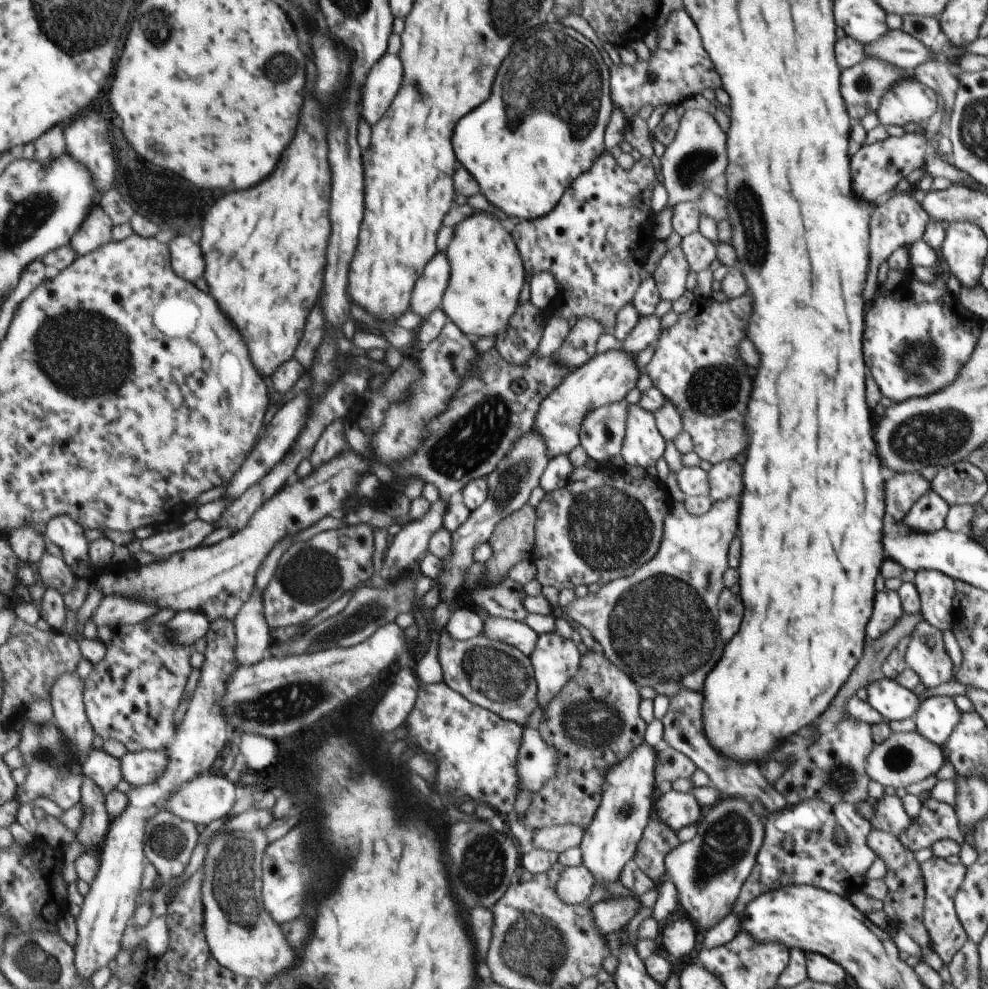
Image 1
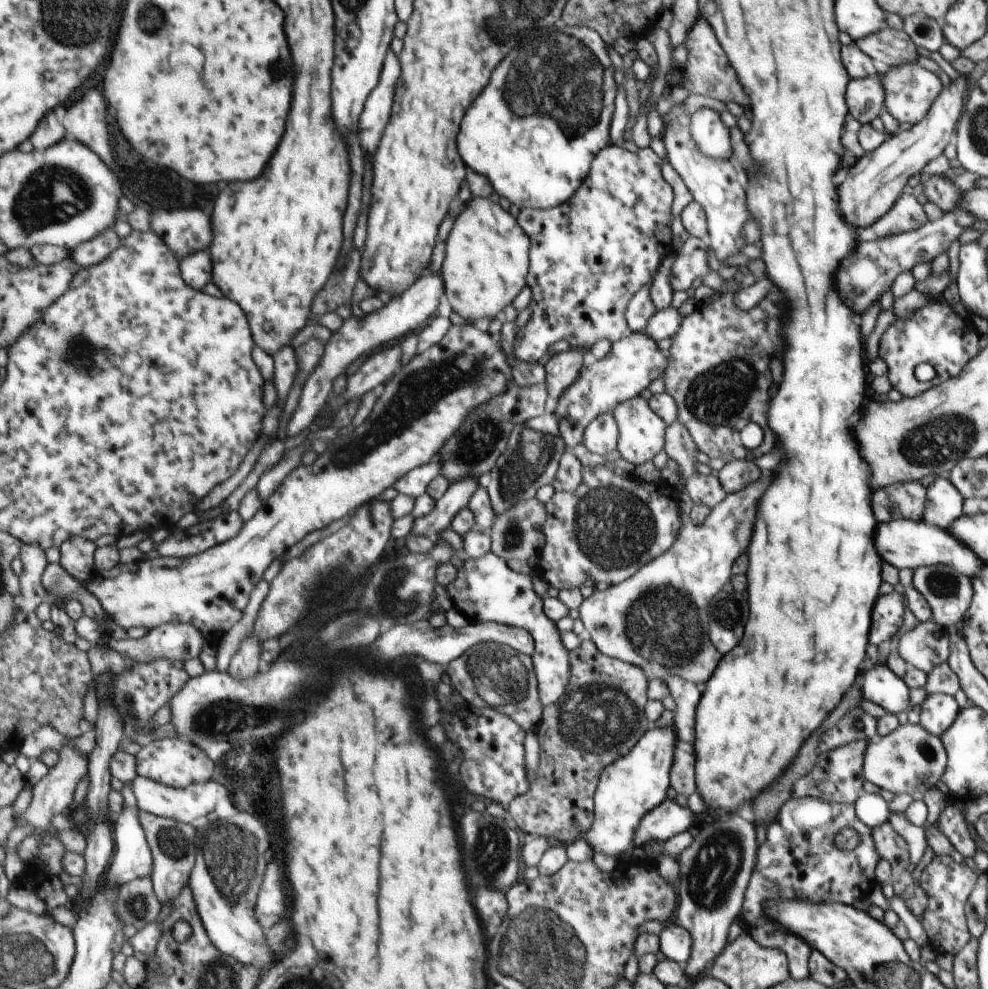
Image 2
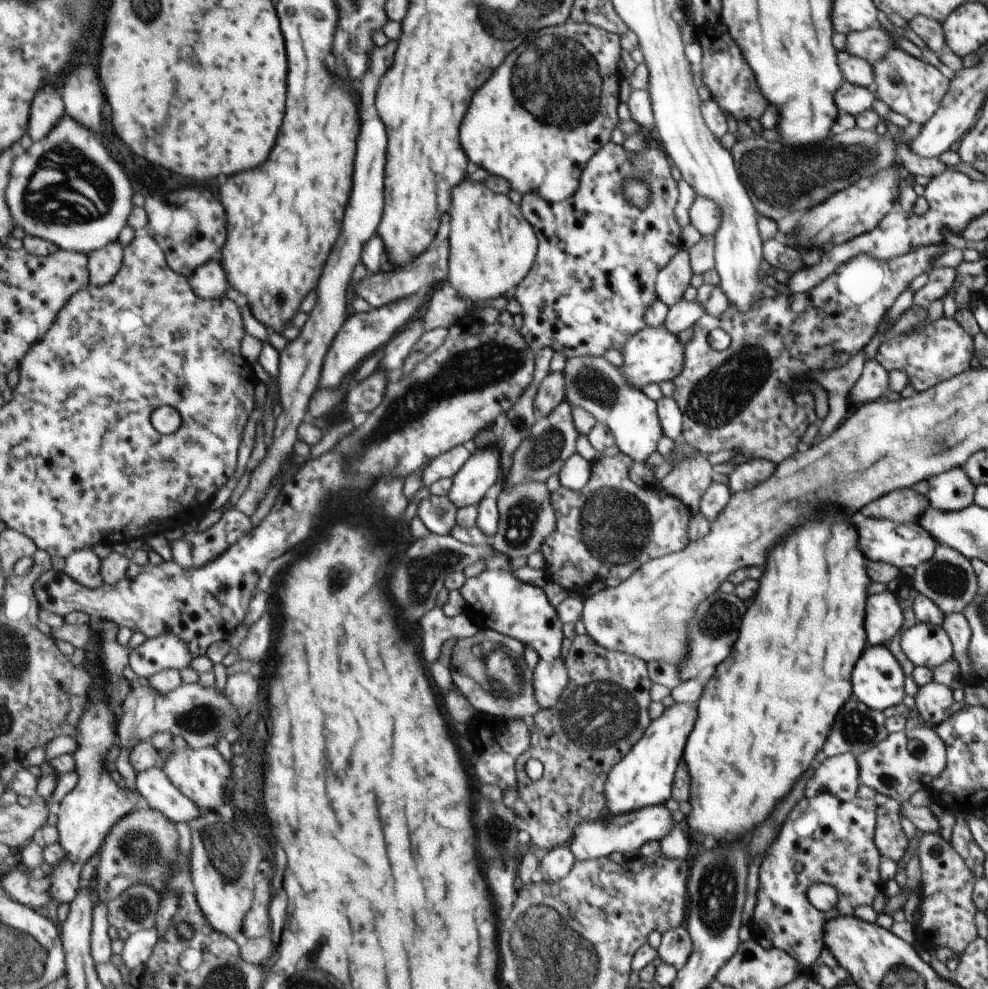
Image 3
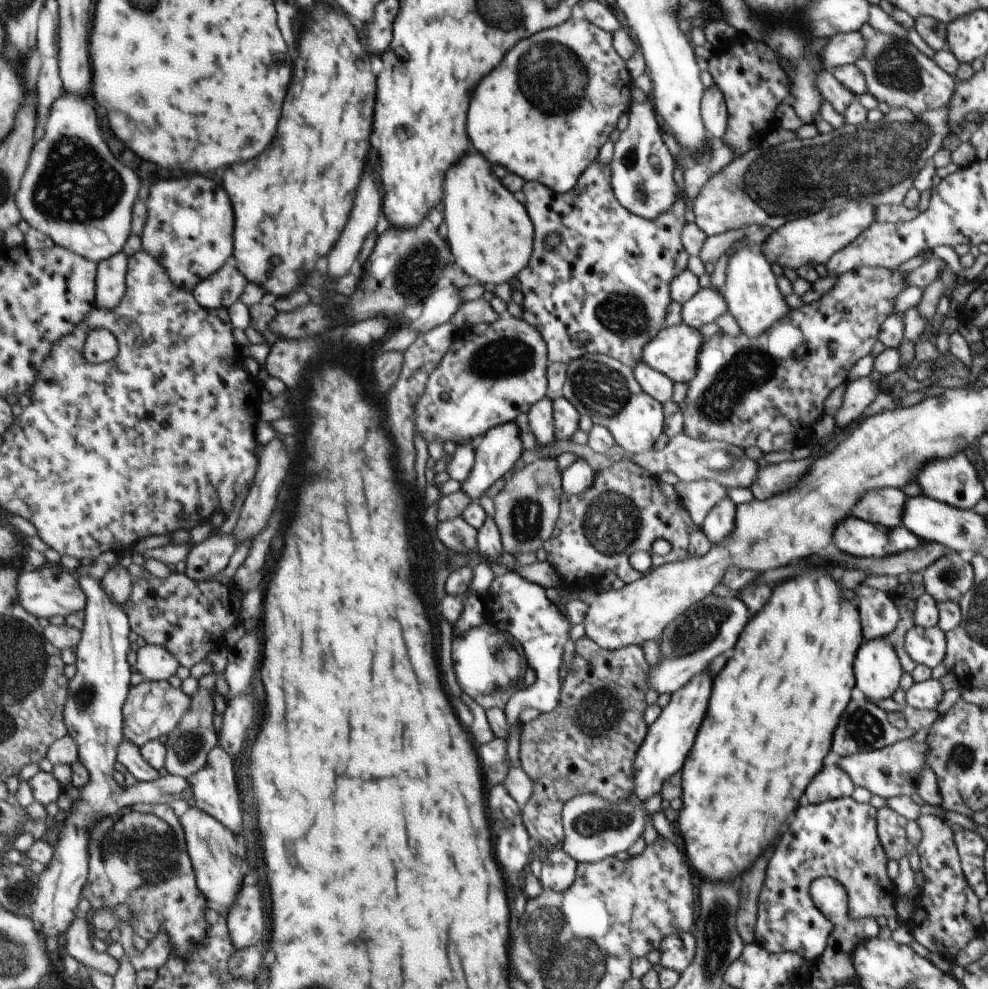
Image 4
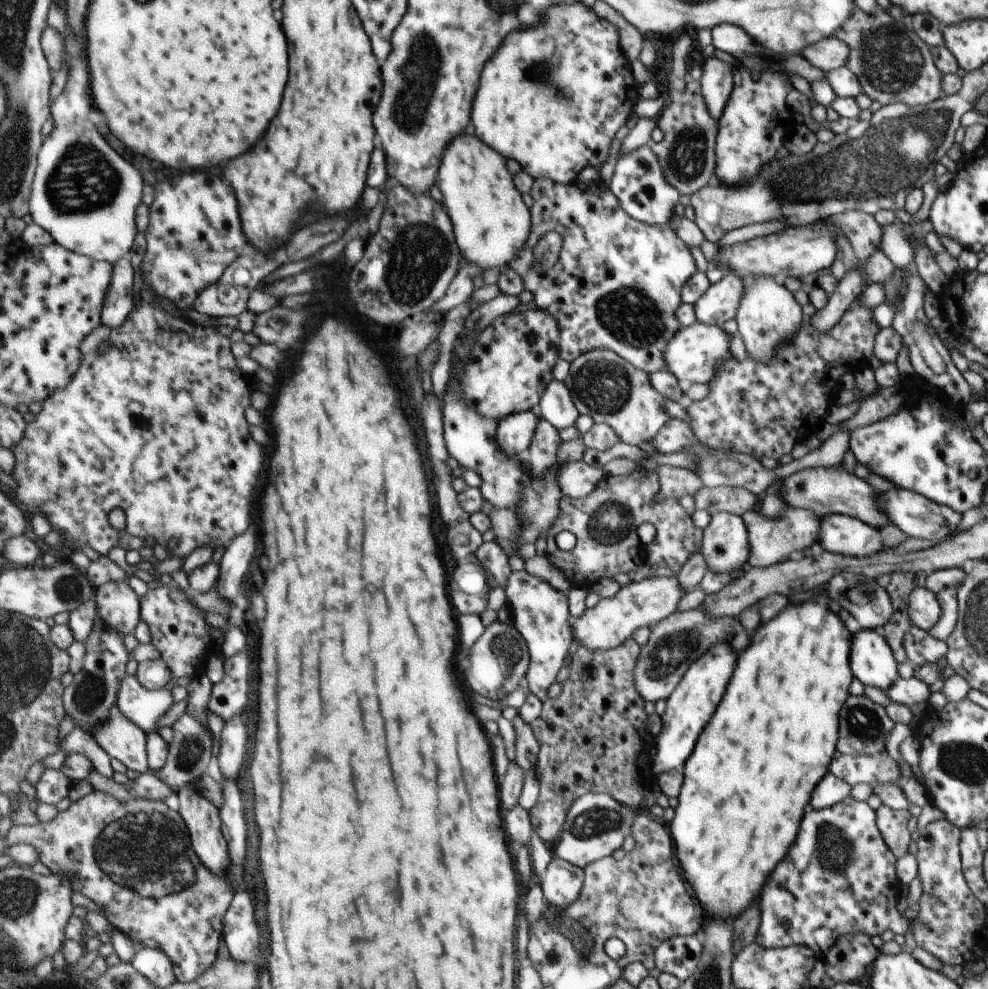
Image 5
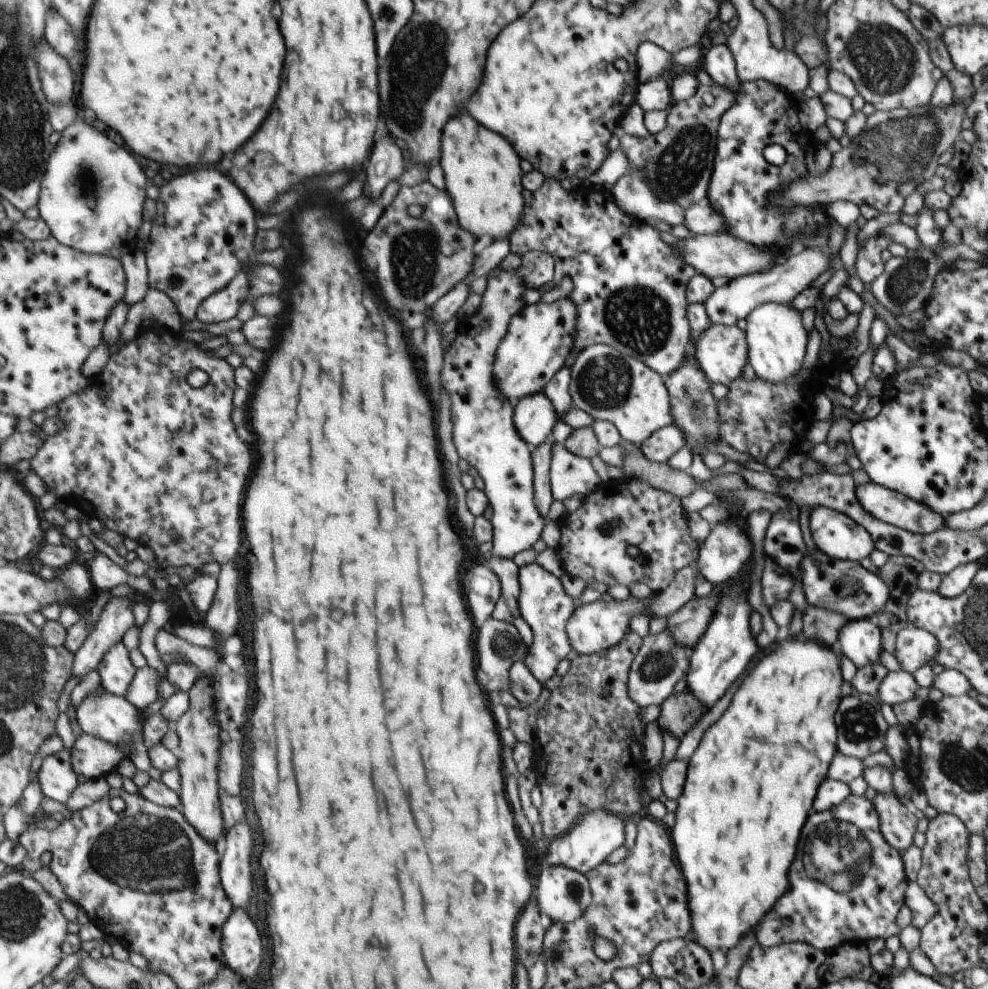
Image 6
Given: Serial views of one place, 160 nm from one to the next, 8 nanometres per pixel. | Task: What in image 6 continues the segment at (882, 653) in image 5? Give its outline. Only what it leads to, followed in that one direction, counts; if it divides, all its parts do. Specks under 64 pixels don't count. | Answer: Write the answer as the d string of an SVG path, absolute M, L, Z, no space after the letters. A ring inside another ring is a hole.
M871 618L847 620L839 629L838 641L841 652L856 668L875 662L883 650L883 637Z

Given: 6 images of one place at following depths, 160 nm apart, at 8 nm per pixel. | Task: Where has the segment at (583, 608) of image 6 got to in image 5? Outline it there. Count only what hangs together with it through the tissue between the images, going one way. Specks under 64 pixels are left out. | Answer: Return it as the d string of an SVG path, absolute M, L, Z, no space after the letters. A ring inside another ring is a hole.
M653 577L642 581L631 582L611 597L600 598L591 608L586 608L581 615L575 618L570 626L574 640L579 646L589 650L609 650L619 647L625 640L631 638L633 631L639 627L650 628L677 608L677 602L683 596L677 579L673 577Z

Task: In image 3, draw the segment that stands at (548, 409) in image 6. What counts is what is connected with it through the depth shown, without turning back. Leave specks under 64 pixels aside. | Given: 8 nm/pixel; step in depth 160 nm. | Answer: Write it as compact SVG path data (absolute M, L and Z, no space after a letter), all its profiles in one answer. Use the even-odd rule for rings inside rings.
M481 447L475 449L471 459L453 478L450 500L462 507L481 505L489 488L493 488L501 480L500 450L497 447Z

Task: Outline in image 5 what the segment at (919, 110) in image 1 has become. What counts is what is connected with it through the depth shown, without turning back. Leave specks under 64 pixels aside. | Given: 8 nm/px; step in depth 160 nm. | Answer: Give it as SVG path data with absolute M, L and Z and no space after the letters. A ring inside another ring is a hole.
M878 4L872 13L855 8L843 26L833 31L833 37L841 39L849 49L844 66L856 76L860 90L880 106L903 102L907 106L932 103L941 96L942 73L932 60L931 48L913 31L908 31L902 21L887 15Z

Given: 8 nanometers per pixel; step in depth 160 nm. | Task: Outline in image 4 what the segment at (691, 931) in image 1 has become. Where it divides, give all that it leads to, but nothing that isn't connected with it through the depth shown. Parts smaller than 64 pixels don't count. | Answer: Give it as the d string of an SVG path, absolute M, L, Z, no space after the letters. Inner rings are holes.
M676 932L660 940L659 963L663 969L683 972L694 957L696 942L692 933Z

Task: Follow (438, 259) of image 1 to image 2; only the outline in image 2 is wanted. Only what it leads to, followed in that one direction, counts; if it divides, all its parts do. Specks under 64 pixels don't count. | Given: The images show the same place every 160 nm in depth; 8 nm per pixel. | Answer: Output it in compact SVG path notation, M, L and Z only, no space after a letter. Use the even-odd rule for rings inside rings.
M441 272L425 274L425 276L421 276L417 282L413 283L409 290L402 292L398 298L393 297L393 300L385 306L385 316L383 316L383 308L381 308L381 310L377 310L373 314L365 314L361 318L353 316L353 318L345 320L341 330L337 330L333 334L333 338L327 342L325 356L323 356L319 368L311 376L308 376L300 398L301 402L299 402L297 410L287 424L287 436L307 432L307 428L313 426L315 416L323 410L323 406L327 404L327 400L329 400L329 396L333 392L331 384L343 372L347 372L347 368L355 360L359 360L367 352L377 350L385 342L399 340L407 332L420 332L437 315L437 308L441 304L443 294L446 294L446 286ZM395 300L399 300L399 302L395 302Z

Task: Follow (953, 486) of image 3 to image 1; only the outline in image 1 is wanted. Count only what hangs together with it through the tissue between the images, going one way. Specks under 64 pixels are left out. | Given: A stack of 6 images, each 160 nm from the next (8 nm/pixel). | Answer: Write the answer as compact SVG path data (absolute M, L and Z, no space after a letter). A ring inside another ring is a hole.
M929 490L917 500L913 508L899 523L921 532L933 532L944 528L945 515L950 506L935 492Z

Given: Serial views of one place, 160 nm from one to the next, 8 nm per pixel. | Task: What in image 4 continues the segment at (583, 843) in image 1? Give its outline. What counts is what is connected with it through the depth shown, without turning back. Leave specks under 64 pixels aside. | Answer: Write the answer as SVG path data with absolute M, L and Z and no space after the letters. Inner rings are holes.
M707 669L693 675L679 690L670 694L667 705L661 709L655 722L649 726L648 736L634 759L636 802L642 803L648 796L659 794L663 782L669 780L669 777L683 766L696 738L696 732L709 708L707 700L711 696L711 678Z

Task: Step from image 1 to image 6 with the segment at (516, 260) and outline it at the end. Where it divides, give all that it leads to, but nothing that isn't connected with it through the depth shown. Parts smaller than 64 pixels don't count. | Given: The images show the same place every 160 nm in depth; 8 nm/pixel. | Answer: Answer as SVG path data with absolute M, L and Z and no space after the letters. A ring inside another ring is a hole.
M459 114L449 120L445 126L445 136L442 136L441 156L439 164L443 168L446 188L453 202L457 204L457 214L462 227L472 232L477 238L489 234L493 240L511 236L517 229L525 210L525 196L523 196L524 173L521 170L522 156L517 152L513 143L503 138L501 133L493 129L485 128L481 122L477 122L471 114Z

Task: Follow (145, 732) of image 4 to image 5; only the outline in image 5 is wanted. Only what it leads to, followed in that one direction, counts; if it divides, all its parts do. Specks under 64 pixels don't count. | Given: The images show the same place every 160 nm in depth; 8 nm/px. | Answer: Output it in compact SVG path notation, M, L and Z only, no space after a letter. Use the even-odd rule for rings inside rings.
M127 675L118 688L117 708L149 734L157 730L157 722L175 704L174 694L165 687L161 690L146 689L136 675Z

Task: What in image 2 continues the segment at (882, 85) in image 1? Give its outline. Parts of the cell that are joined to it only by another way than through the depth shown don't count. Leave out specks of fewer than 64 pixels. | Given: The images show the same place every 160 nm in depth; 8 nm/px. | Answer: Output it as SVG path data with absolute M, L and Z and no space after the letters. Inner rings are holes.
M879 75L862 79L848 79L849 92L845 92L845 100L849 100L849 114L860 125L870 123L877 117L884 105L884 94Z

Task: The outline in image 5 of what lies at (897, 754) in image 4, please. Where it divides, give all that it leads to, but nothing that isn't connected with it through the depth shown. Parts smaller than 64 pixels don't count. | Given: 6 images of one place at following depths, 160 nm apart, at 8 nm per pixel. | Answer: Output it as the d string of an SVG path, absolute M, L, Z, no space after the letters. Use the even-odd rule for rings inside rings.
M886 752L877 755L846 755L840 753L833 760L833 776L840 777L851 786L857 783L895 783L902 784L897 763Z

